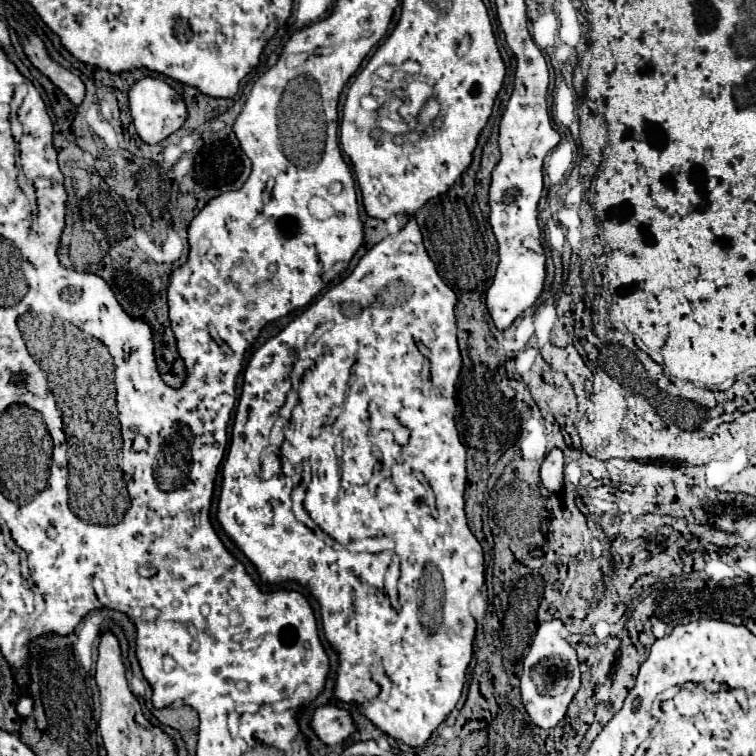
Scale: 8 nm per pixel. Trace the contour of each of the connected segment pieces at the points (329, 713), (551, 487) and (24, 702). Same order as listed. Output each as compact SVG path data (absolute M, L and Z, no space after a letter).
M318 707L310 721L312 731L316 737L326 745L342 743L348 735L356 731L356 725L352 721L352 715L346 709L340 707Z
M560 449L550 451L548 457L542 463L542 469L540 469L542 483L544 483L544 487L550 493L560 493L562 491L562 485L564 485L562 467L564 467L564 455L562 455L562 451Z
M28 693L20 695L20 697L16 699L16 711L18 711L18 715L20 715L22 719L24 719L24 717L30 717L32 711L34 711L34 699L32 699L32 695L28 695Z

